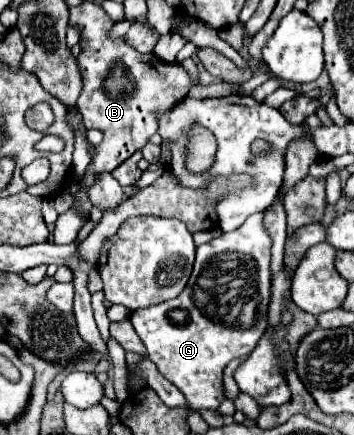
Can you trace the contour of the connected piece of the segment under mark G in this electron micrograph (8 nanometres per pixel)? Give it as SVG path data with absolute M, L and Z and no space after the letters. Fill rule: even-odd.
M257 212L237 230L223 232L211 242L201 244L185 290L173 300L133 310L129 316L149 358L157 364L159 372L185 394L191 408L219 408L227 398L223 368L231 360L251 354L267 330L273 240L267 236L263 216L263 212ZM173 312L187 312L187 316L175 320Z

